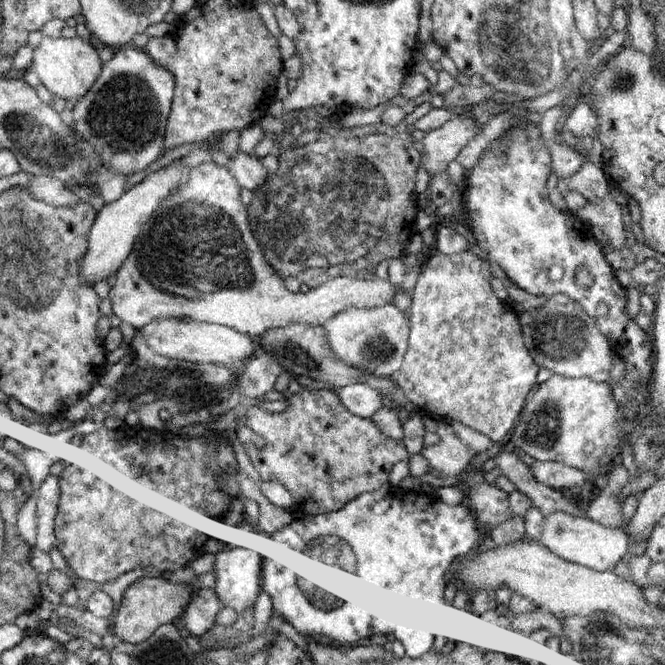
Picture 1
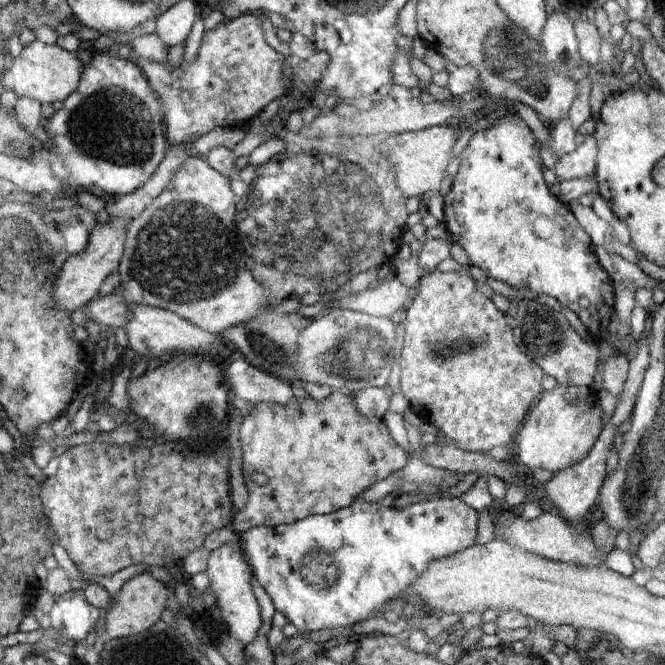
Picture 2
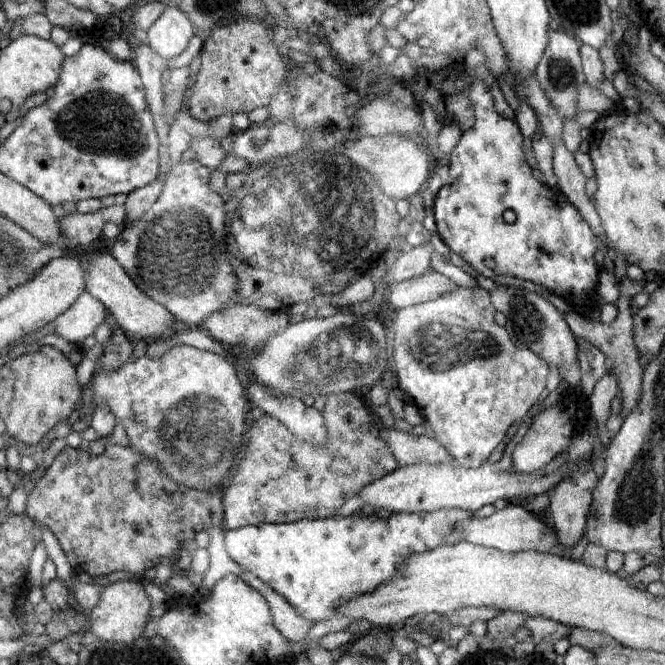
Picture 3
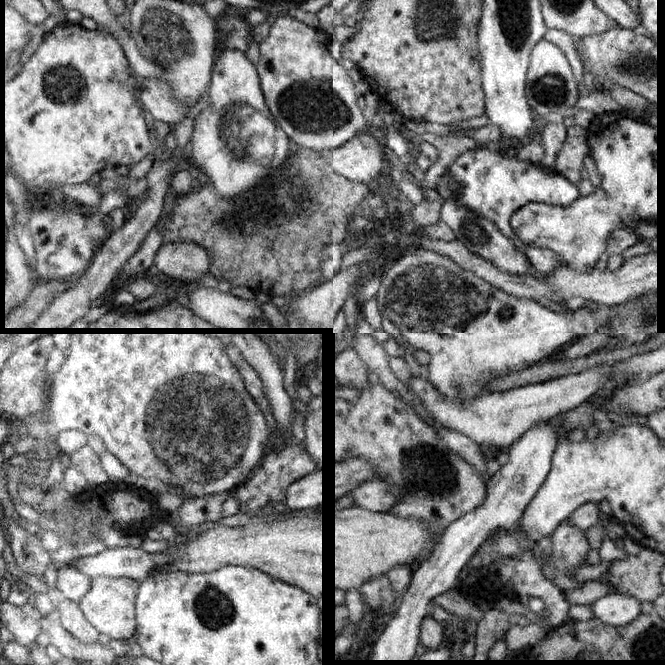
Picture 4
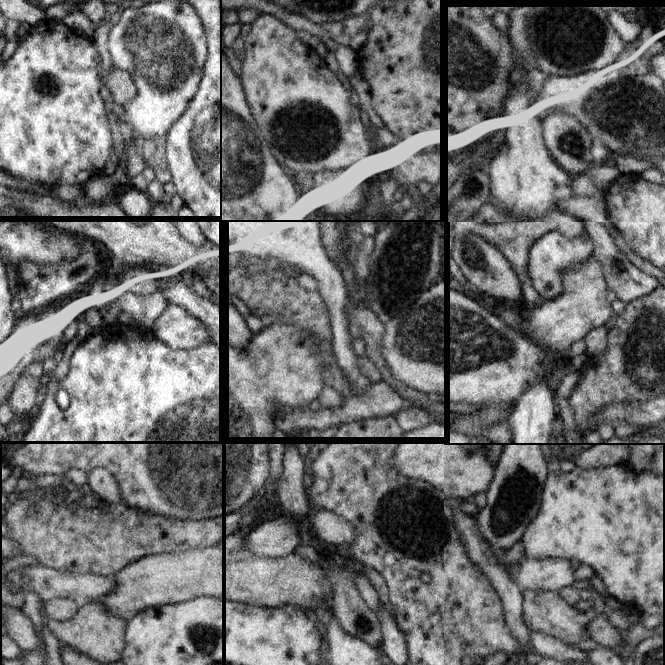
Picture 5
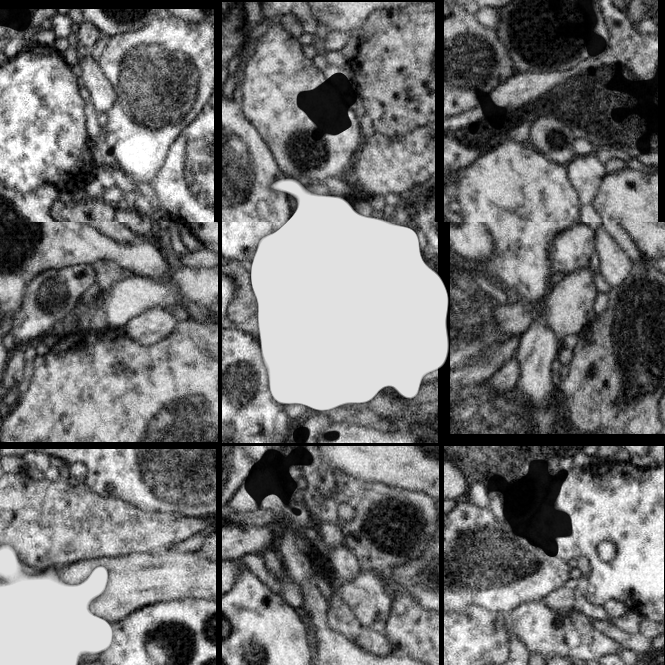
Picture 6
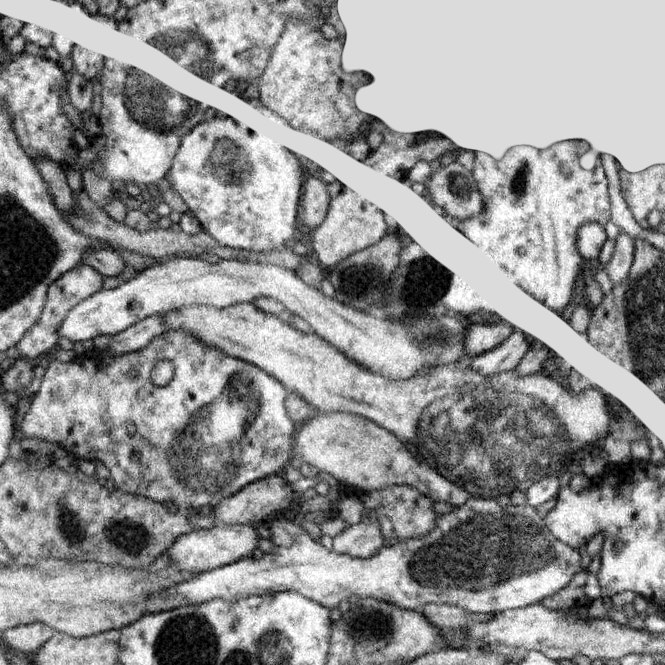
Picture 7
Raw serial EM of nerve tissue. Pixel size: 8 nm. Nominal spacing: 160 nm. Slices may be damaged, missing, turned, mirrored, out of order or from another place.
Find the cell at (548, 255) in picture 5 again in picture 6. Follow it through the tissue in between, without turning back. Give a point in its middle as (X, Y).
(570, 250)

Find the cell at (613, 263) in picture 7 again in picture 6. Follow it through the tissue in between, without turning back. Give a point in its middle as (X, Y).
(616, 265)

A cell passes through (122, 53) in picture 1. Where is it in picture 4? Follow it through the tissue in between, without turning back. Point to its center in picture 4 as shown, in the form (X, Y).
(73, 110)

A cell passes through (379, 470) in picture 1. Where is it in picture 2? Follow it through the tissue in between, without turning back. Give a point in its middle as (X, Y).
(314, 458)

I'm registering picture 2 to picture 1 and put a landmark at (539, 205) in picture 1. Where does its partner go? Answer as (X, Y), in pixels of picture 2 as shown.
(537, 210)

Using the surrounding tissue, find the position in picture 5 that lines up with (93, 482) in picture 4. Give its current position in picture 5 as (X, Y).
(96, 508)

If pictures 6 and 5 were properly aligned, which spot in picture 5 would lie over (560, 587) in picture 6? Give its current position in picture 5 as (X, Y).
(560, 590)

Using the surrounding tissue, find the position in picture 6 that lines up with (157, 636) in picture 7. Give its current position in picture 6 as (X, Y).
(134, 635)

